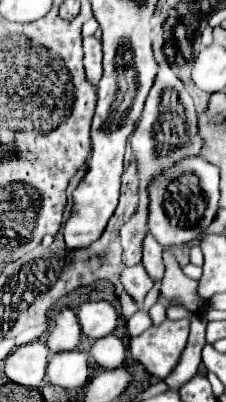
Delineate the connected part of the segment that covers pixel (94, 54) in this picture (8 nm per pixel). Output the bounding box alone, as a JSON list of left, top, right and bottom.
[84,36,102,84]

